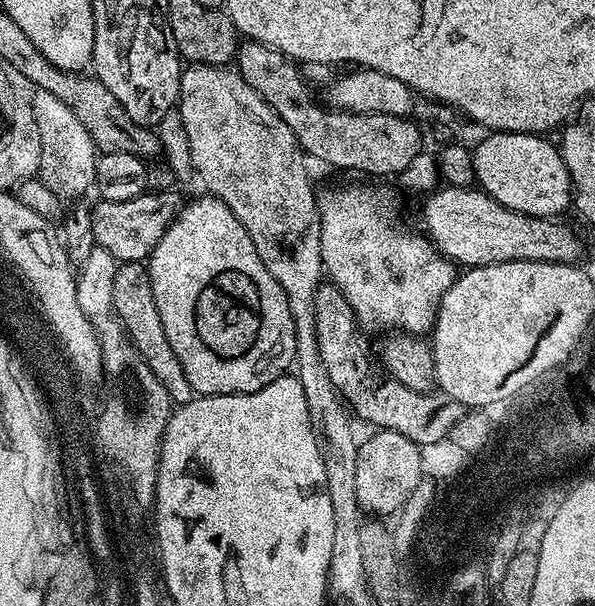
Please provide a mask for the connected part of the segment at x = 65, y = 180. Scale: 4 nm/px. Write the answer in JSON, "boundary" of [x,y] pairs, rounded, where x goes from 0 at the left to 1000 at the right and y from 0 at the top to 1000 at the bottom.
{"boundary":[[[76,149],[55,153],[54,183],[71,231],[66,292],[108,330],[128,327],[146,314],[153,315],[161,304],[165,249],[138,198],[131,198],[131,191],[124,191],[124,185],[111,178],[104,165],[97,165],[97,158],[84,158],[84,152]]]}

